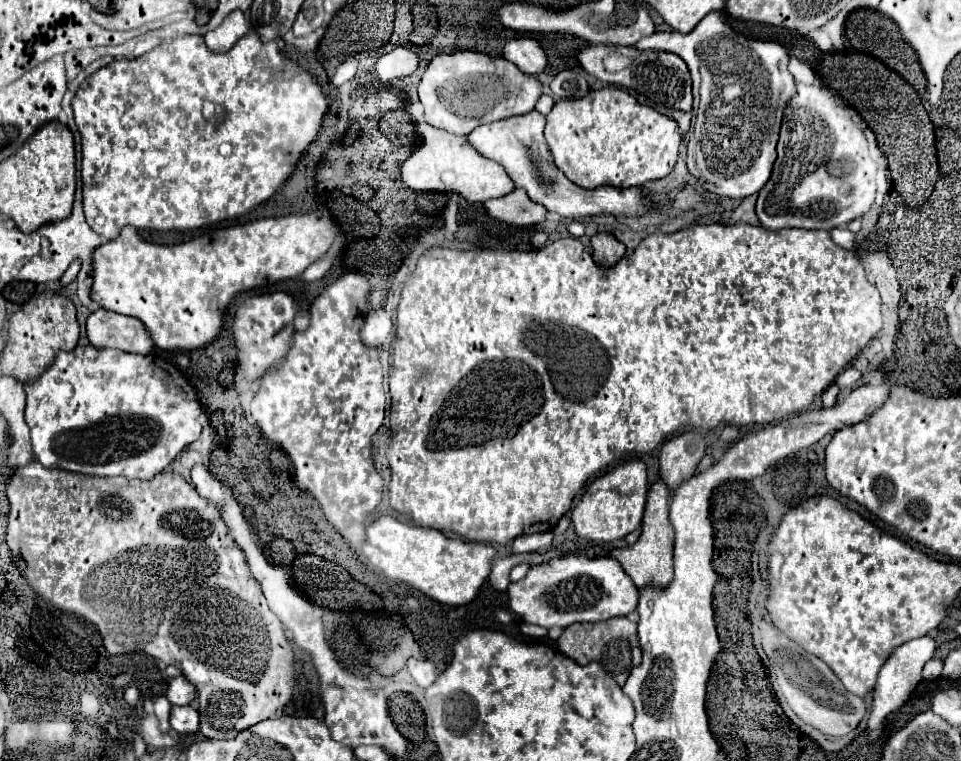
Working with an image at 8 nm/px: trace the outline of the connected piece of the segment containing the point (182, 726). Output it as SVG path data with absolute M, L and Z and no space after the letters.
M172 706L170 726L178 734L194 734L198 730L198 710L192 706Z

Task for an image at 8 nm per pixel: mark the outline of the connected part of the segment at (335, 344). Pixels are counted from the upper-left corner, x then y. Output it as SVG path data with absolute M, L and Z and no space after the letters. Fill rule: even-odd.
M344 274L338 280L334 280L310 306L310 326L304 332L296 332L290 340L290 350L286 352L286 356L274 366L270 368L270 372L266 372L260 380L260 390L258 394L252 398L250 404L250 414L256 420L258 428L262 430L264 438L270 440L274 446L282 448L292 464L294 464L294 480L298 482L298 486L306 492L310 492L322 506L328 522L332 522L334 526L340 524L350 524L350 522L362 522L366 520L366 516L378 506L378 502L382 500L382 488L384 488L384 480L382 476L376 472L374 462L372 462L372 436L378 432L378 428L382 426L384 420L384 408L386 408L386 398L384 398L384 388L382 388L382 366L378 360L378 352L374 348L366 348L360 342L360 326L364 324L364 318L368 316L368 294L370 294L370 284L364 276L360 274Z

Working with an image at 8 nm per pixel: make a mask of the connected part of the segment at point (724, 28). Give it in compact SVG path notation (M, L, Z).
M710 12L700 20L700 24L690 34L680 32L654 32L642 38L636 48L640 50L664 50L678 54L690 70L694 66L700 72L700 104L694 122L694 138L696 138L696 164L702 172L704 182L712 182L720 188L718 196L730 198L746 198L764 188L772 174L772 166L776 160L776 142L780 136L780 124L784 118L784 110L788 108L790 98L796 94L796 82L788 72L788 52L778 42L762 42L746 38L734 32L724 20L722 12Z

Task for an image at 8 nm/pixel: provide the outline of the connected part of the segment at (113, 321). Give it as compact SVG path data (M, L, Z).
M104 308L88 316L86 332L94 348L118 348L136 354L152 354L156 348L150 332L138 318Z

